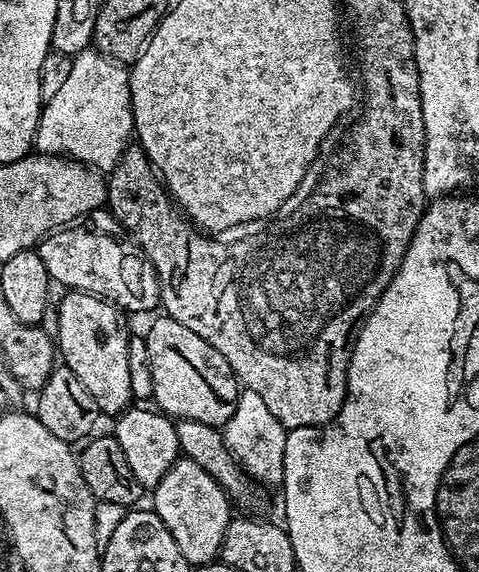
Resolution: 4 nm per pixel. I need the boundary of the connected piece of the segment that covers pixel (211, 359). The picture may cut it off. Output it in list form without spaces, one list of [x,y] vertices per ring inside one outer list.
[[[166,314],[160,318],[144,332],[151,361],[152,402],[174,420],[203,421],[203,425],[224,428],[231,413],[235,413],[239,394],[237,377],[227,365],[227,357],[203,341],[199,333],[191,333],[187,325],[179,325]]]

